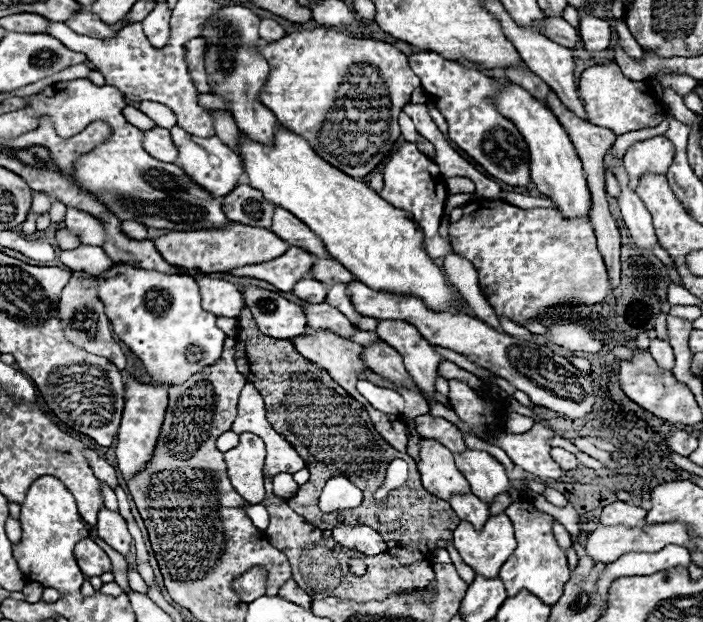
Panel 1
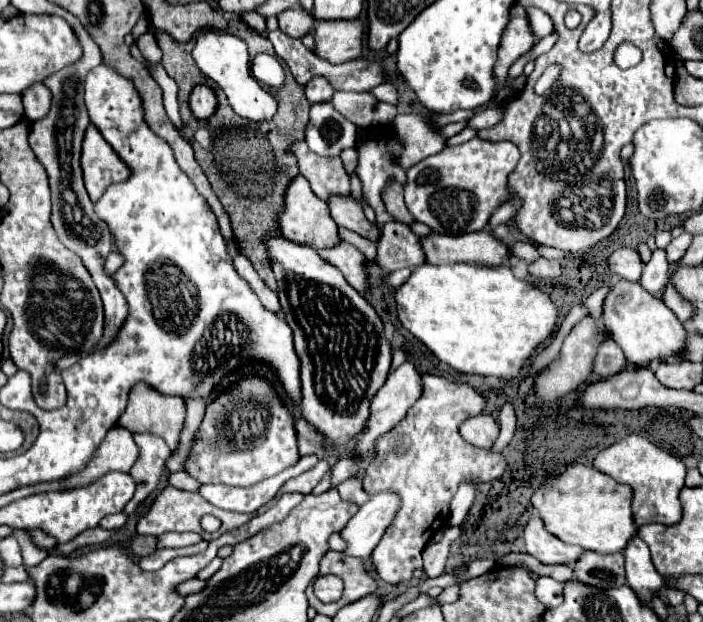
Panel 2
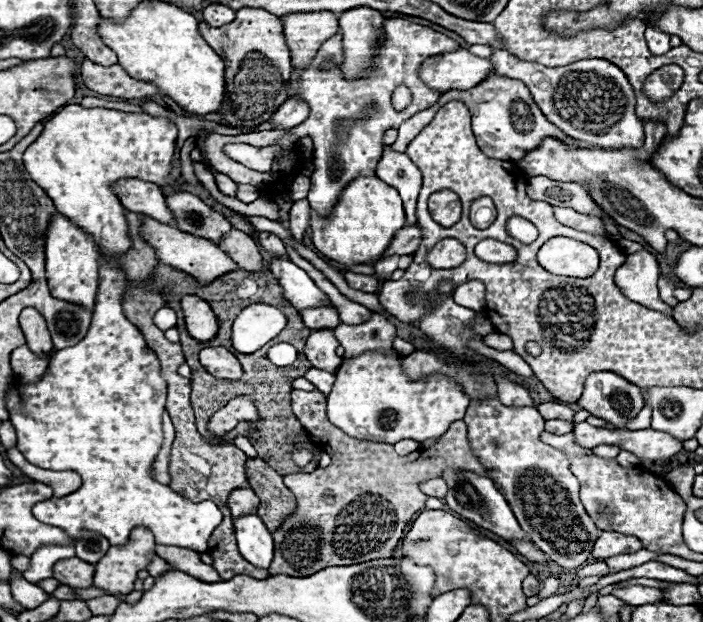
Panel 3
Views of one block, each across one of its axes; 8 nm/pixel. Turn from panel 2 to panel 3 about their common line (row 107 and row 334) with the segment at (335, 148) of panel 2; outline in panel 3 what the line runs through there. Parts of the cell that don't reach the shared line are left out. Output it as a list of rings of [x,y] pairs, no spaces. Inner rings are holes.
[[[332,330],[312,332],[308,342],[306,342],[304,354],[306,354],[306,358],[310,360],[310,364],[314,368],[320,368],[320,370],[336,374],[336,370],[342,364],[342,358],[336,356],[336,352],[334,352],[336,346],[338,346],[338,340],[334,338]]]

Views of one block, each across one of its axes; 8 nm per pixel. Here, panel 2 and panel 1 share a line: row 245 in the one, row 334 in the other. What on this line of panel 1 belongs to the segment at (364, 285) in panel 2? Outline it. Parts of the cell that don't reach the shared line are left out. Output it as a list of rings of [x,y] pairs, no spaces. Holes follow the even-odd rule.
[[[304,302],[302,308],[306,314],[306,326],[312,330],[330,330],[342,338],[352,336],[356,330],[356,326],[352,326],[342,312],[338,312],[326,302],[320,302],[320,304]]]

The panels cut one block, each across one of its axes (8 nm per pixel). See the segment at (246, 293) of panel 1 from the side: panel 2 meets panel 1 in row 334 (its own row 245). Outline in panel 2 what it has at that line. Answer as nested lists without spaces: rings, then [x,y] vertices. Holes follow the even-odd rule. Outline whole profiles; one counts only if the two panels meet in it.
[[[266,236],[264,242],[266,242],[266,248],[268,248],[268,252],[270,252],[272,268],[274,268],[276,280],[278,280],[280,304],[282,304],[282,310],[284,310],[284,314],[286,314],[286,322],[288,322],[288,326],[290,326],[292,332],[294,332],[294,346],[296,346],[296,352],[298,352],[298,356],[300,356],[300,362],[302,362],[302,418],[304,418],[306,422],[310,422],[310,426],[314,426],[314,428],[324,436],[324,440],[328,440],[328,442],[326,442],[326,450],[328,450],[330,446],[344,446],[350,438],[354,438],[356,434],[360,434],[360,432],[364,430],[364,426],[366,426],[366,422],[368,422],[368,418],[370,418],[370,402],[372,402],[372,398],[376,396],[376,392],[380,390],[380,386],[386,382],[386,376],[388,376],[388,372],[390,372],[392,346],[390,346],[390,342],[388,342],[386,336],[384,336],[384,324],[382,324],[382,320],[378,318],[376,310],[368,304],[368,300],[346,282],[346,278],[342,276],[340,270],[336,270],[332,264],[324,262],[314,248],[302,246],[302,244],[296,244],[296,242],[290,242],[290,240],[286,240],[284,236]]]

